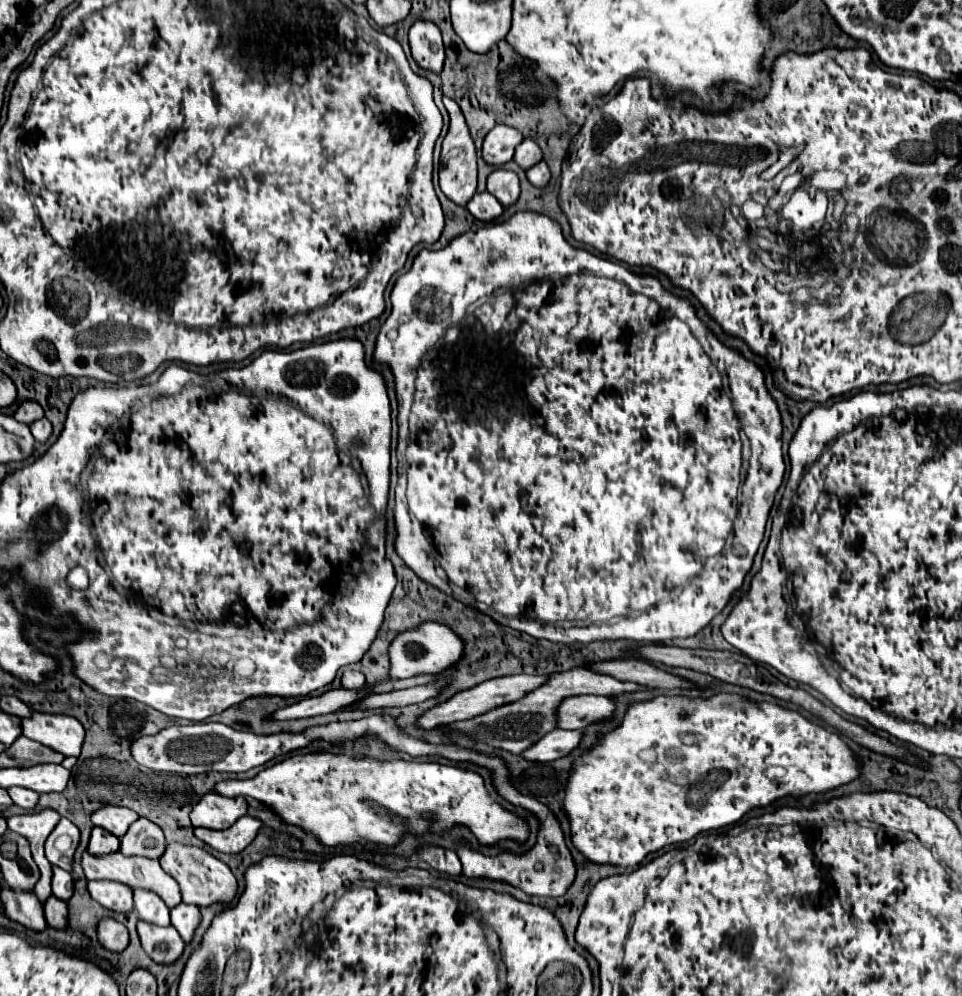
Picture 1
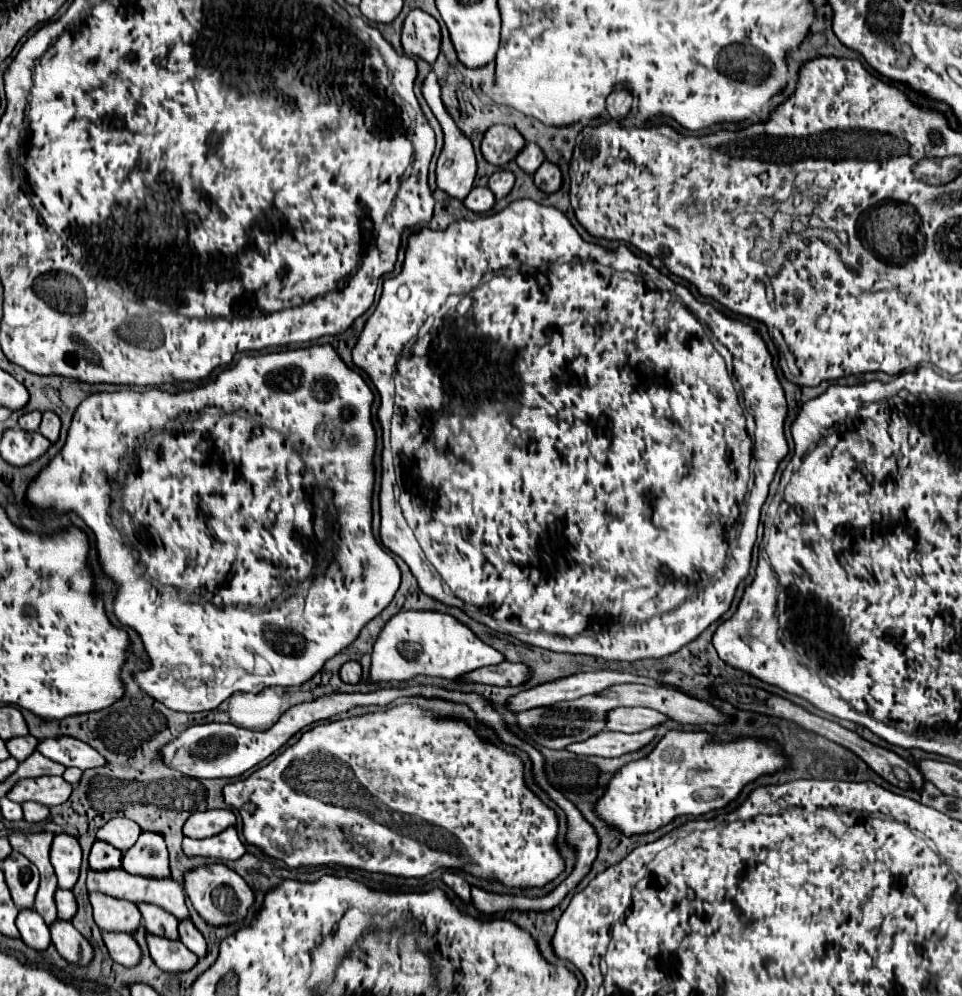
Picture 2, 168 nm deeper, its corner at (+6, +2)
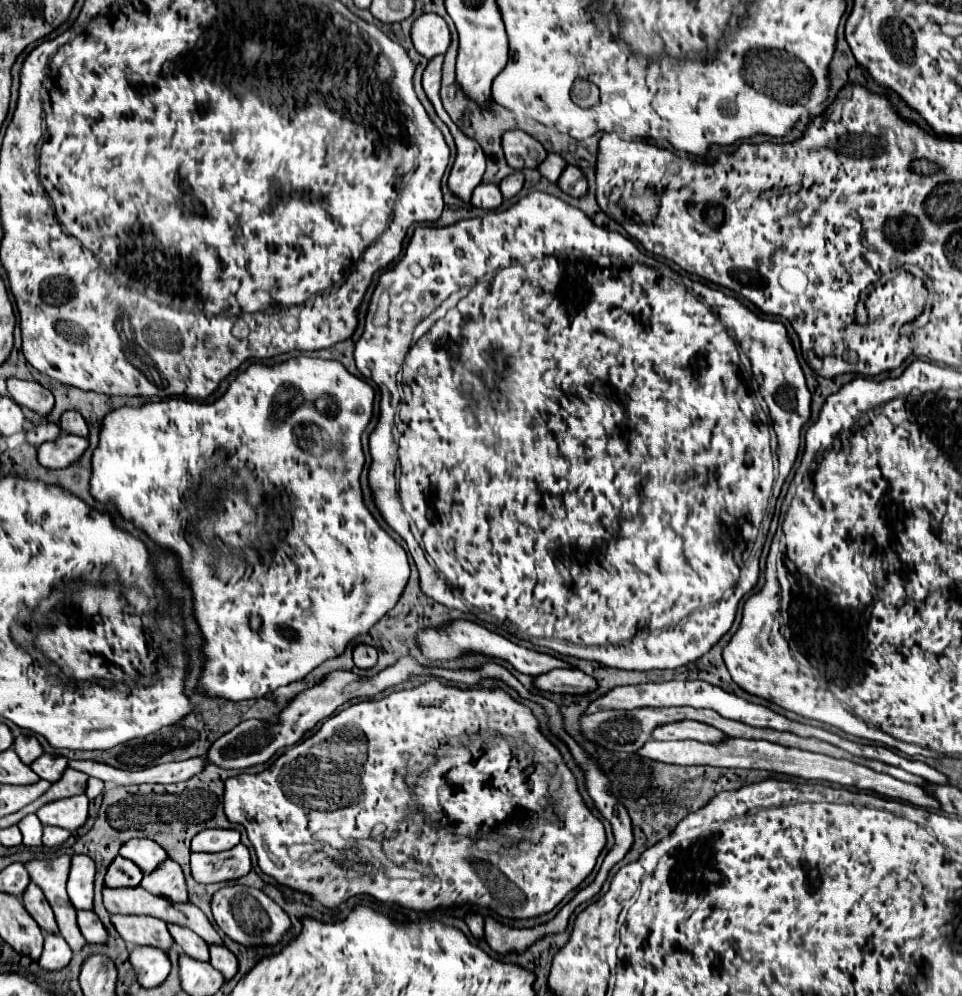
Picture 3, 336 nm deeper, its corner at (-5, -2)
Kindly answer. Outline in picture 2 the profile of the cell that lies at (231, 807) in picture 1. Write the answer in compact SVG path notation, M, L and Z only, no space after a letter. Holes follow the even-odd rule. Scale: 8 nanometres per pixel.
M229 809L193 813L183 825L183 835L191 839L207 839L213 835L219 835L231 825L235 825L235 815Z

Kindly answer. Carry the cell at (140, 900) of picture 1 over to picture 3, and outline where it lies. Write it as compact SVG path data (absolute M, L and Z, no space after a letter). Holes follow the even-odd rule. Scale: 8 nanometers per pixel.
M166 923L174 943L190 957L200 959L200 961L208 961L208 945L204 943L204 939L200 939L194 931L188 931L186 927L176 927L172 923Z

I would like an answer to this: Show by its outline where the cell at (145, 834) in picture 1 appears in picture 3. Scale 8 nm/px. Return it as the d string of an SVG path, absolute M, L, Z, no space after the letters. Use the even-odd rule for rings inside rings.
M164 859L164 863L156 867L156 871L150 871L148 875L144 875L140 885L150 893L166 897L170 901L188 901L184 873L180 865L172 859Z

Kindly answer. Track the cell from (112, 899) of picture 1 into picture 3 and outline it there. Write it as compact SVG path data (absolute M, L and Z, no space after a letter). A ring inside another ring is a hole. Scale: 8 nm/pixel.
M110 915L112 925L120 933L120 937L132 945L152 945L160 949L172 947L172 937L166 929L166 923L152 917L138 917L138 915Z

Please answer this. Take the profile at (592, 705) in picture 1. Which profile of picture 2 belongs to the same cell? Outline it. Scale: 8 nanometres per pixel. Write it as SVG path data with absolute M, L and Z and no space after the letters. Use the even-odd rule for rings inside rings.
M621 707L621 709L613 711L613 715L609 715L609 719L607 719L609 729L623 731L623 733L645 731L645 729L651 729L665 721L669 721L667 715L653 711L653 709L643 709L643 707L631 707L631 709Z

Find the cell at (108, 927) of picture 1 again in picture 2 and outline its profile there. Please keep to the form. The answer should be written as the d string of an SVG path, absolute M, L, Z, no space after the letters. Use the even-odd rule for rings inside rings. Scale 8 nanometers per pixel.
M105 935L103 941L115 963L123 967L135 967L141 961L141 947L133 935Z

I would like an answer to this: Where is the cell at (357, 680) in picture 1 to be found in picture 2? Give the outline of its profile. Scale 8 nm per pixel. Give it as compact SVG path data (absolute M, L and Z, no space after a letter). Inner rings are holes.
M347 661L341 665L339 669L339 675L345 683L359 683L361 681L361 673L363 673L363 667L359 661Z

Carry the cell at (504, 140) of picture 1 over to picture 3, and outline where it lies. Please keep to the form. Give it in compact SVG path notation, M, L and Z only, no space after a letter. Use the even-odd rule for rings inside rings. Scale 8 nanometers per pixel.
M506 131L502 135L502 149L506 155L506 163L516 169L528 169L528 167L538 167L548 151L542 147L540 141L530 137L524 131Z

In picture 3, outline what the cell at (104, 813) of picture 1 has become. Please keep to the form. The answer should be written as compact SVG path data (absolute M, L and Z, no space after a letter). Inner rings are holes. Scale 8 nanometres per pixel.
M134 837L128 839L122 847L120 847L120 855L134 861L144 873L152 871L160 861L164 861L168 855L166 851L152 839L148 837Z

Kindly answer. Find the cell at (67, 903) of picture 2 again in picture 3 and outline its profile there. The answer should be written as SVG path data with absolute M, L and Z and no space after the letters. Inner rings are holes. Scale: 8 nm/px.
M78 911L76 921L78 921L78 927L80 927L80 931L82 931L86 941L104 943L106 929L104 929L102 921L98 919L98 915L94 911Z

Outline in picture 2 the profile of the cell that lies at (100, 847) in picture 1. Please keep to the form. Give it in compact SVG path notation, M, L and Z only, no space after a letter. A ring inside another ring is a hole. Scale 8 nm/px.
M97 841L91 849L91 855L89 855L89 867L91 869L115 869L115 867L121 867L121 857L123 853L109 847L109 843L101 843Z

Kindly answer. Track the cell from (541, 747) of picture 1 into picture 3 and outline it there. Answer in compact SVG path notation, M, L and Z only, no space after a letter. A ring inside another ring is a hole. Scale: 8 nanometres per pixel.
M724 737L720 743L712 743L712 745L710 743L692 743L688 739L684 739L684 741L650 741L638 749L638 755L642 759L652 759L652 761L662 761L662 763L678 763L678 765L766 769L766 771L796 775L796 777L802 777L808 781L830 781L830 783L840 783L844 787L866 789L866 791L886 795L890 799L904 799L904 801L910 801L920 807L936 807L938 809L936 799L932 799L924 789L920 789L912 783L892 779L890 775L872 771L870 767L862 767L860 763L852 763L846 759L836 759L836 757L820 755L820 753L812 753L812 751L792 749L792 747L784 747L784 745L770 743L770 741L750 741L750 739L738 739L738 737Z

